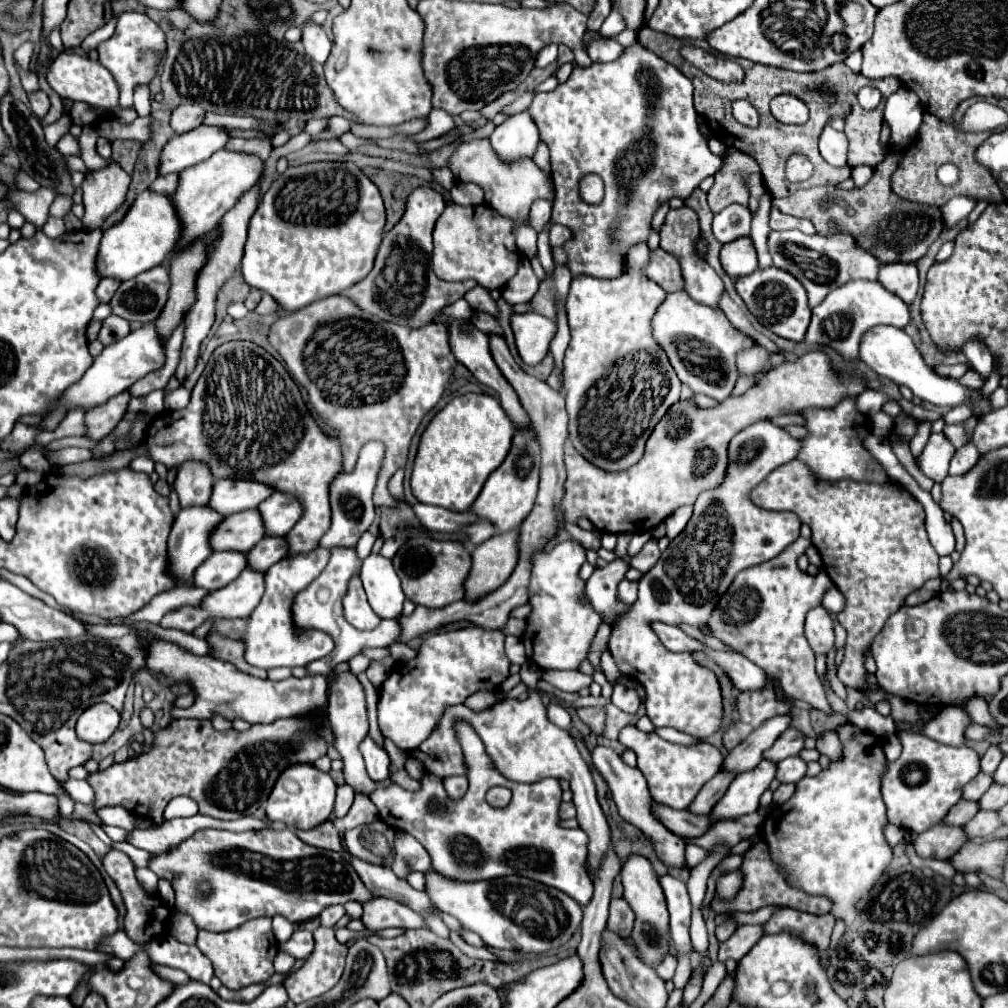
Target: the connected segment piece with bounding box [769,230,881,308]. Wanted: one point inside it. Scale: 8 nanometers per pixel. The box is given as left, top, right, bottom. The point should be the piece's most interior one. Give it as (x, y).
(821, 263)

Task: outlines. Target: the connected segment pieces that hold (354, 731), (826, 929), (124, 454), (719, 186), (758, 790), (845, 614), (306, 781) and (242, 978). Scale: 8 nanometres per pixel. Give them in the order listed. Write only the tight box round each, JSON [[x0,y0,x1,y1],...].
[[327,670,394,794],[763,908,835,952],[53,340,343,554],[707,148,760,214],[713,760,777,820],[749,459,939,704],[267,764,337,830],[195,918,279,990]]

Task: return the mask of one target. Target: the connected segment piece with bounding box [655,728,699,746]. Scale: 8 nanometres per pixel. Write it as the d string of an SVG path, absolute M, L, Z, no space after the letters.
M655 728L655 734L661 736L663 740L667 740L667 742L673 742L673 744L683 744L683 746L699 744L697 738L687 736L687 734L683 734L683 732L679 732L679 730L673 730L673 728Z

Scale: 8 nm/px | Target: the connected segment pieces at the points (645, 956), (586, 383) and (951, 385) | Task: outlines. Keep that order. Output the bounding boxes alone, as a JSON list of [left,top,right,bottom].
[[621,854,671,964],[565,243,681,472],[859,326,991,416]]

